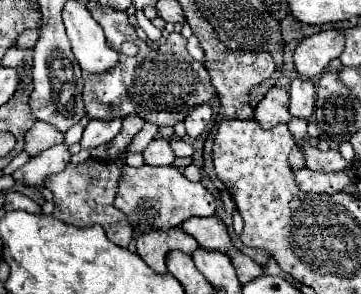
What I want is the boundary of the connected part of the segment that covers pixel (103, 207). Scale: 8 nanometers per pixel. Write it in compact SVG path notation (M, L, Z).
M85 160L83 164L69 163L65 169L57 174L47 176L45 186L53 192L55 198L55 212L53 216L65 224L71 226L93 226L93 224L101 224L107 232L107 238L111 238L115 244L127 248L131 236L133 236L133 228L129 224L129 220L125 218L125 214L121 210L115 210L113 200L117 194L117 182L121 178L121 168L123 162L99 162L99 160Z

